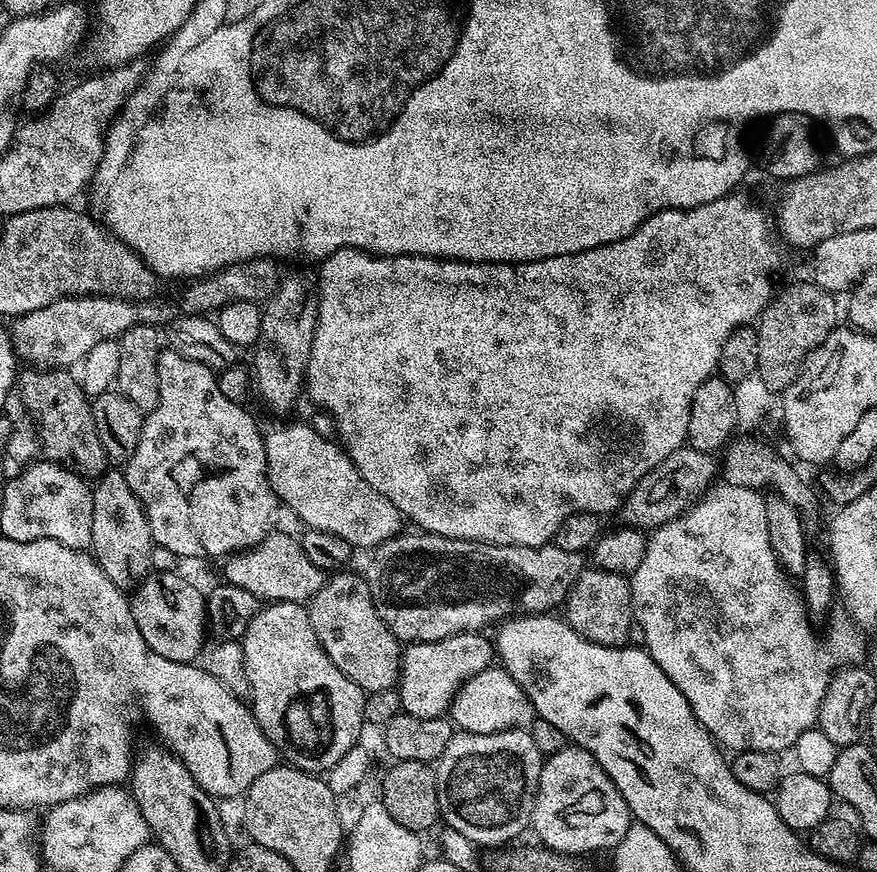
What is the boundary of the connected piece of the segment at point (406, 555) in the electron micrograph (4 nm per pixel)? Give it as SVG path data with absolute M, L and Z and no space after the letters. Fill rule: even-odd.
M399 534L377 547L376 557L369 562L366 571L378 618L386 622L397 640L408 644L434 642L460 632L480 632L487 624L496 626L517 616L551 613L555 604L556 607L563 605L568 599L568 591L586 567L585 553L562 550L554 542L541 548L523 548L513 544L487 544L481 540L416 535L420 536Z

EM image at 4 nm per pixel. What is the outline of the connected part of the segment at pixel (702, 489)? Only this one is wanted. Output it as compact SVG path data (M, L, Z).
M687 446L670 454L670 458L666 458L658 466L654 466L650 474L643 476L632 493L625 498L622 505L623 523L630 528L655 530L679 518L713 487L712 479L718 476L718 464L712 460L715 459L709 453Z

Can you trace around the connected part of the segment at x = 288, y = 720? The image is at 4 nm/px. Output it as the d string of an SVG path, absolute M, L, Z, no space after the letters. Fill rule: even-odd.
M272 602L267 606L261 607L260 613L253 618L247 630L245 630L242 643L244 646L244 657L246 658L246 674L248 675L248 688L252 692L252 700L250 699L250 707L252 717L258 722L258 726L262 730L262 734L266 734L266 738L270 738L270 742L275 746L277 753L281 757L284 756L289 765L293 768L301 768L304 772L313 774L324 774L335 766L339 759L351 747L361 739L362 729L366 721L364 718L364 702L366 693L363 688L359 688L353 680L346 678L346 674L342 674L342 670L338 670L338 666L334 666L334 662L330 662L330 658L326 654L326 650L322 650L322 646L318 642L318 638L314 634L314 626L308 617L308 608L303 603L286 604L283 602Z

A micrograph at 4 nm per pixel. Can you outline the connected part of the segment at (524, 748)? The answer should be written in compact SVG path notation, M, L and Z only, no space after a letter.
M511 730L496 733L470 733L457 731L450 738L450 742L446 746L446 750L441 754L438 763L435 765L436 773L436 793L438 794L438 802L440 803L440 814L443 823L449 828L453 828L460 834L464 834L466 838L472 840L476 846L482 844L500 844L496 846L504 846L507 840L512 840L519 834L523 828L527 829L532 822L532 811L534 810L534 802L536 801L536 789L540 787L540 765L542 757L538 746L534 746L534 738L531 731Z

